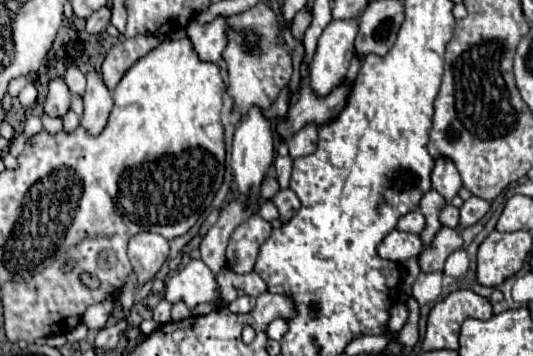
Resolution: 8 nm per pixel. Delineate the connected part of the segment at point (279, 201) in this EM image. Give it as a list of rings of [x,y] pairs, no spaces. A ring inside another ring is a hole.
[[[280,188],[280,190],[272,196],[272,202],[274,202],[274,206],[278,208],[282,222],[288,222],[288,220],[298,212],[298,206],[300,206],[300,200],[298,200],[296,192],[290,190],[290,188],[284,188],[284,190]]]

